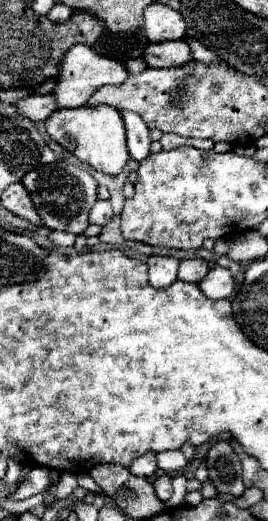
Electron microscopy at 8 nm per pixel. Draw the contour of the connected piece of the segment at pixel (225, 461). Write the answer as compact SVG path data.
M219 441L211 447L207 455L207 469L209 479L213 481L219 493L231 493L237 497L245 491L241 479L241 461L231 449L229 441Z

